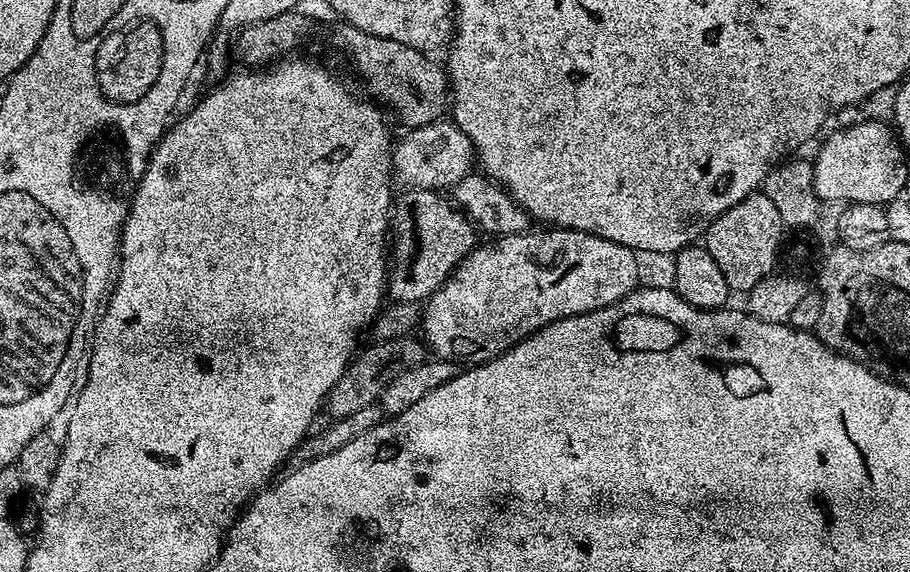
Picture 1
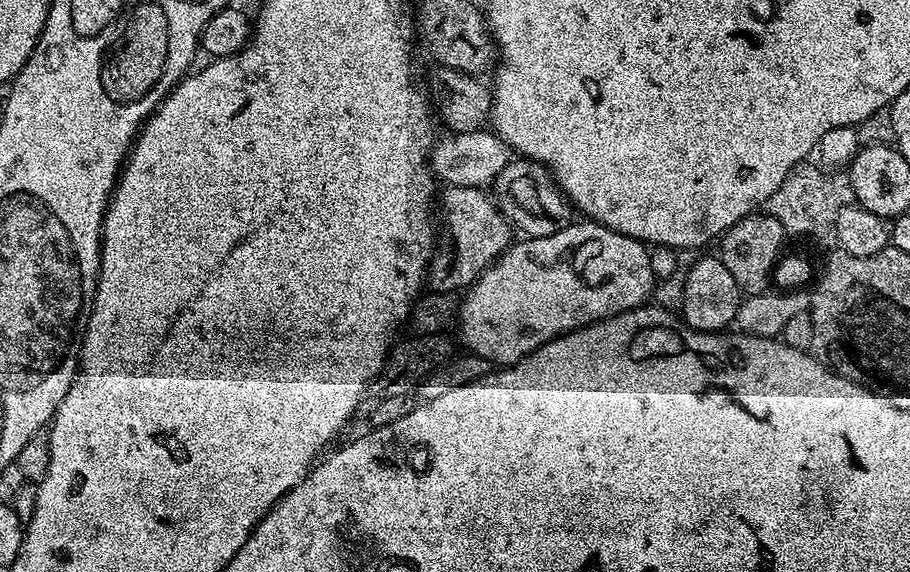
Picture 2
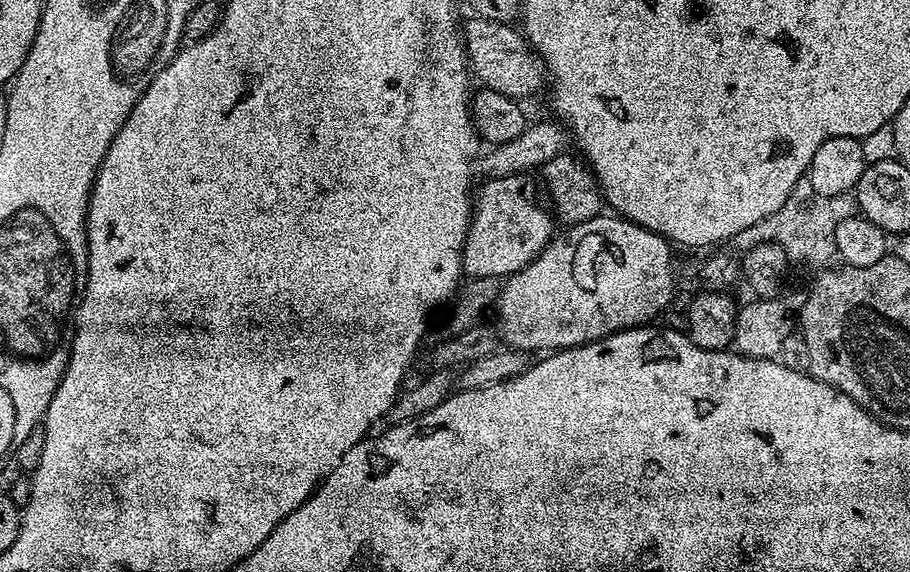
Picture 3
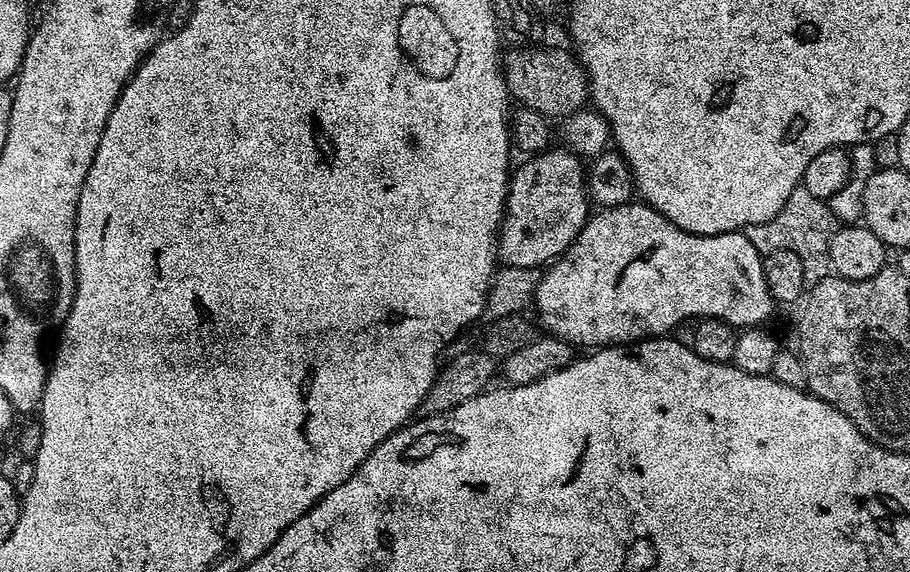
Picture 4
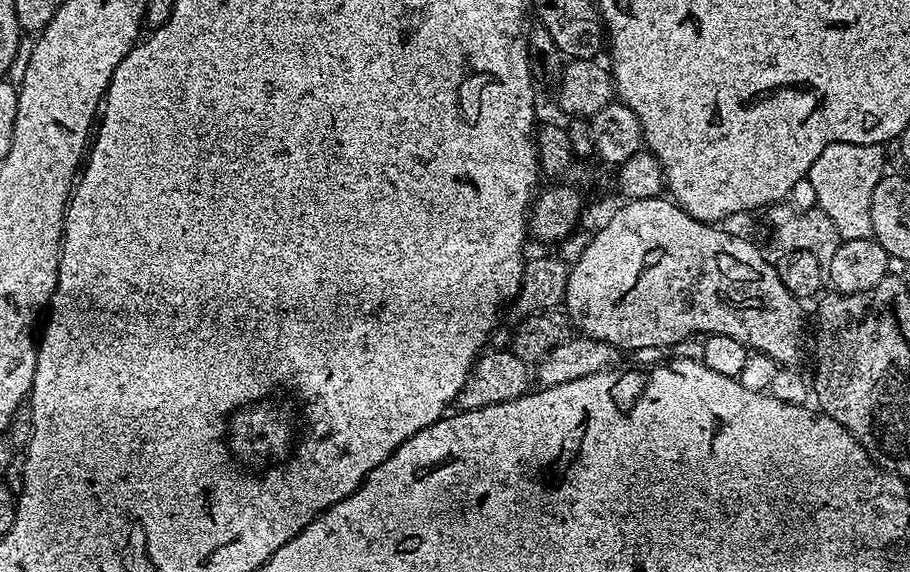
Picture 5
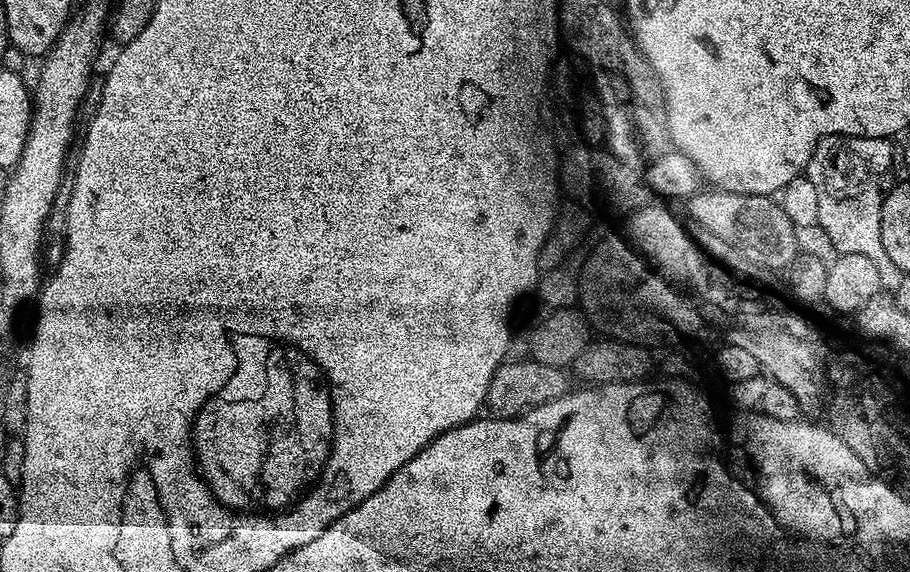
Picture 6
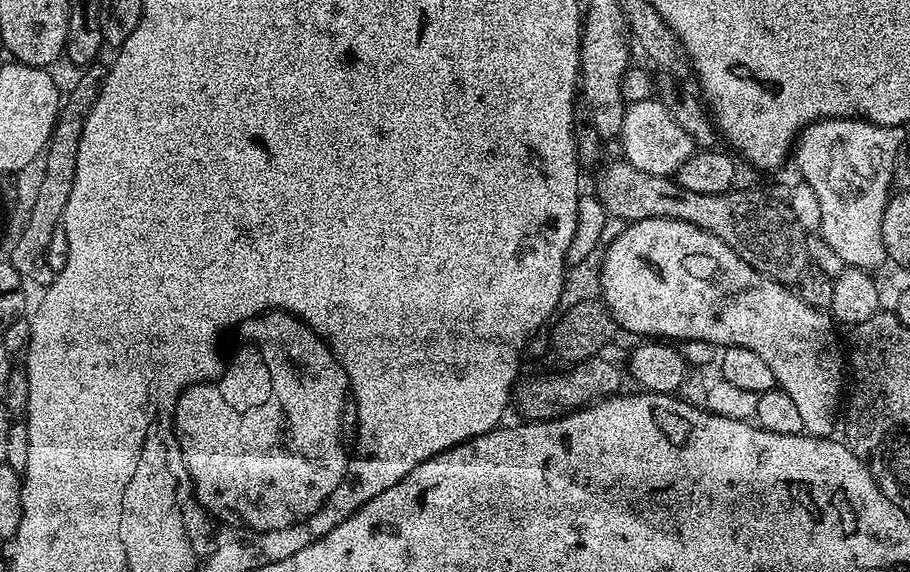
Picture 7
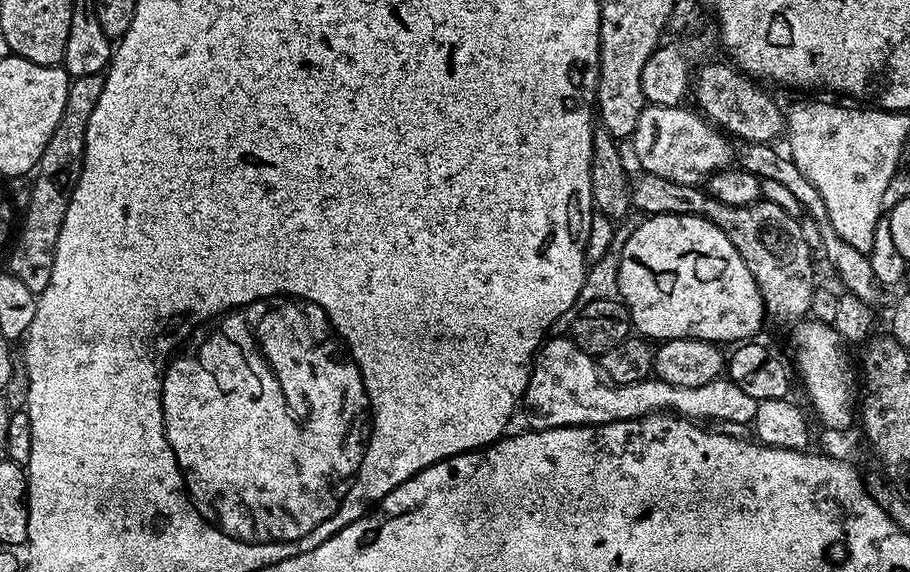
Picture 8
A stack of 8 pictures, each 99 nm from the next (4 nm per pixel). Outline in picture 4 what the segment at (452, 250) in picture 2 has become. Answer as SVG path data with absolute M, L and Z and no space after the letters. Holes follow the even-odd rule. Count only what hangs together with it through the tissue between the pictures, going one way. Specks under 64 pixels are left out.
M566 146L539 153L544 164L515 165L508 181L508 200L504 204L504 221L498 233L498 256L507 266L543 269L563 256L578 238L590 215L590 197L586 187L586 164L581 157Z

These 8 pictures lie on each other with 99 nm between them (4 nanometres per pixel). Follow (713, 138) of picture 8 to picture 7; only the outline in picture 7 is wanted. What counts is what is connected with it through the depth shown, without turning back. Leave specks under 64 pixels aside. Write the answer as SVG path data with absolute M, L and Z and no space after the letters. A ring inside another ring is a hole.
M656 98L627 105L618 143L624 151L621 152L623 159L629 164L638 166L638 170L646 170L646 174L659 176L672 176L679 172L694 151L690 134L674 122L670 110L666 110L666 106Z

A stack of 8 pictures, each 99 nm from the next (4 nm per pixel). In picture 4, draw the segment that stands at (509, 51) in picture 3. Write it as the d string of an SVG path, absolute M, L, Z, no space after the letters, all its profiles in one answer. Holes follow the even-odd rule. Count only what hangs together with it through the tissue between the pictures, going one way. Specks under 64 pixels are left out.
M528 46L520 48L503 57L504 81L508 87L508 95L530 110L538 110L538 114L549 118L575 116L589 103L588 73L571 51L563 52L560 48L540 48L544 46Z

